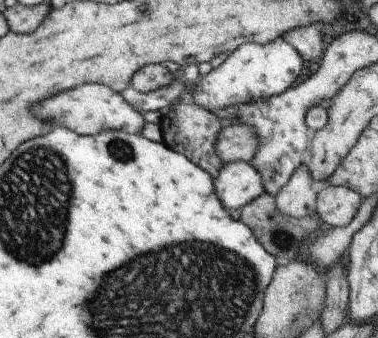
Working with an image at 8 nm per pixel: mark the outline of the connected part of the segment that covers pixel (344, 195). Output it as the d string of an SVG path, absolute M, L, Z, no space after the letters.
M318 186L315 217L319 217L325 227L345 227L355 217L362 199L354 189L347 186Z

